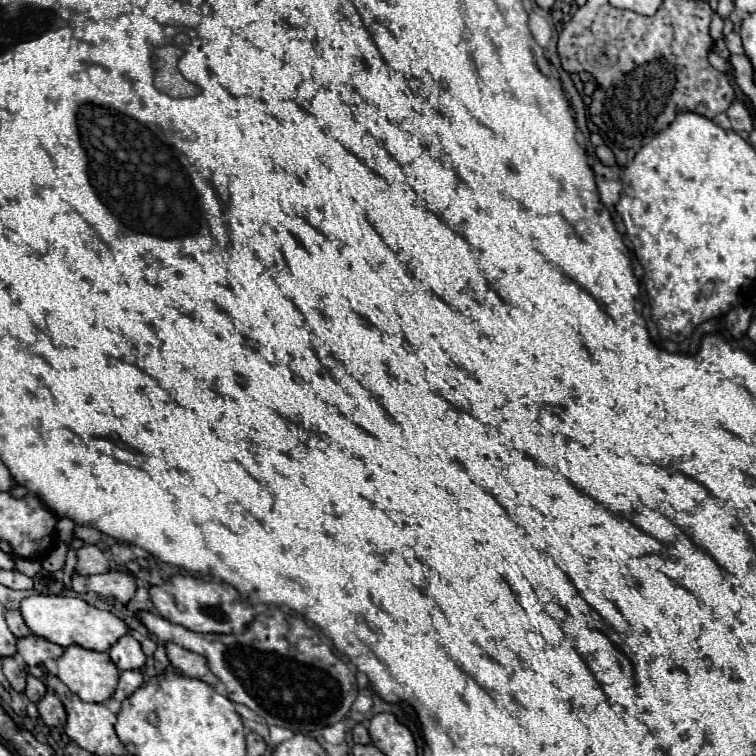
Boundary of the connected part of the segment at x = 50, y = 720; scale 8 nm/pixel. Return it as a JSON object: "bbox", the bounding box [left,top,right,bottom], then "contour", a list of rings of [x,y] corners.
{"bbox":[37,691,67,727],"contour":[[[51,691],[37,703],[37,709],[39,709],[41,719],[43,719],[47,725],[51,725],[51,727],[65,725],[65,721],[67,721],[63,703],[61,703],[59,697],[57,697],[55,693],[51,693]]]}

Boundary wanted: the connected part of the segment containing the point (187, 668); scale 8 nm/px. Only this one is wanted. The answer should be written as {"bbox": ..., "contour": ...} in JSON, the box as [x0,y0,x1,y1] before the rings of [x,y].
{"bbox":[165,643,219,685],"contour":[[[165,643],[165,651],[167,651],[167,657],[171,661],[171,665],[181,671],[185,677],[193,677],[193,679],[199,679],[199,681],[205,681],[209,685],[217,685],[219,679],[209,671],[205,659],[201,655],[195,655],[175,643]]]}

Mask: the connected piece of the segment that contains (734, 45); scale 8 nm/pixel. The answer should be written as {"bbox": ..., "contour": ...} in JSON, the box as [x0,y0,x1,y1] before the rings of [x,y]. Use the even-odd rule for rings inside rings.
{"bbox":[723,31,743,55],"contour":[[[731,31],[731,33],[727,33],[727,35],[723,37],[723,41],[725,41],[729,53],[737,53],[737,55],[743,53],[743,45],[741,45],[741,37],[739,37],[739,33]]]}

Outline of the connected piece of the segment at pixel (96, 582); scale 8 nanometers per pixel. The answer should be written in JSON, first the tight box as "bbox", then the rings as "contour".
{"bbox":[73,571,135,605],"contour":[[[109,571],[103,575],[91,575],[91,577],[79,577],[73,575],[73,585],[77,593],[97,593],[101,597],[109,597],[115,603],[127,605],[135,595],[135,579],[131,573],[125,571]]]}

